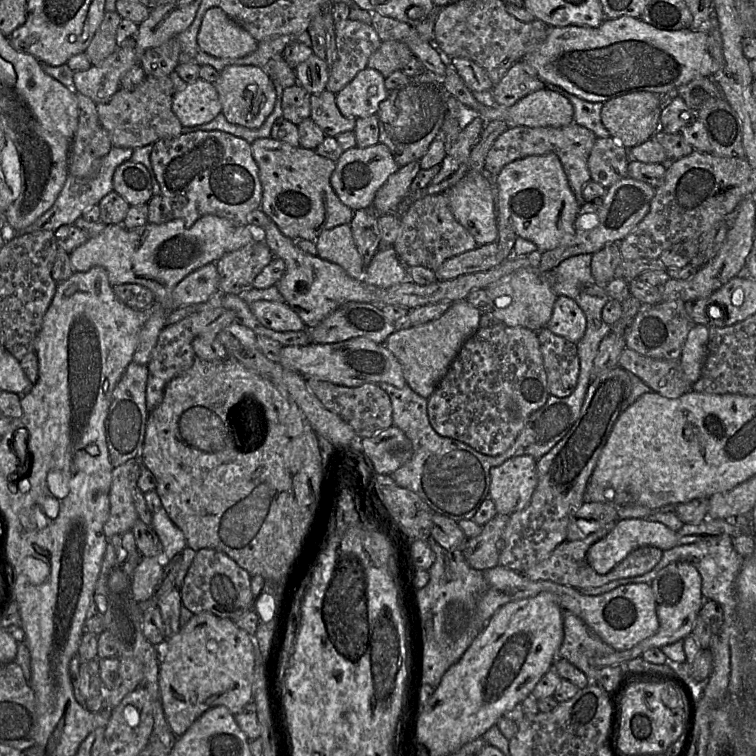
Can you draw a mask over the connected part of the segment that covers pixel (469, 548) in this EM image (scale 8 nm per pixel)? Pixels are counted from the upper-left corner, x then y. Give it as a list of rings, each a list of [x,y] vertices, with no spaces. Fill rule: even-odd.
[[[496,515],[486,523],[481,533],[468,539],[462,554],[472,568],[484,571],[499,565],[499,551],[503,548],[502,534],[509,515]]]

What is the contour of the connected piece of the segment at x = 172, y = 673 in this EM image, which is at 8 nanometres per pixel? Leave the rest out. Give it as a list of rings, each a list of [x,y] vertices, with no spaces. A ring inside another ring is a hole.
[[[210,612],[193,614],[179,632],[165,640],[161,649],[159,694],[167,722],[176,736],[181,736],[208,709],[225,706],[235,715],[253,701],[254,669],[257,657],[255,640],[228,618]]]

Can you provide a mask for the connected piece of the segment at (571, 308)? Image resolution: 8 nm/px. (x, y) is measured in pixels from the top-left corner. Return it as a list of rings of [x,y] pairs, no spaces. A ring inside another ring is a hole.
[[[558,296],[546,325],[552,333],[577,344],[586,331],[586,316],[575,300]]]

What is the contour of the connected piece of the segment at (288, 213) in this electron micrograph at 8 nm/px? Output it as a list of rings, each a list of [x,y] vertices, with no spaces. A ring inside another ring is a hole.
[[[271,137],[258,138],[251,147],[262,186],[260,209],[282,234],[293,240],[316,241],[324,230],[351,223],[354,211],[339,199],[330,183],[335,161],[320,156],[313,149],[292,146]]]

